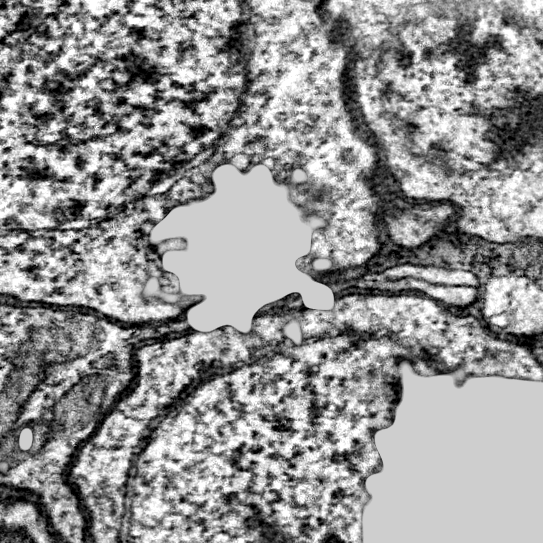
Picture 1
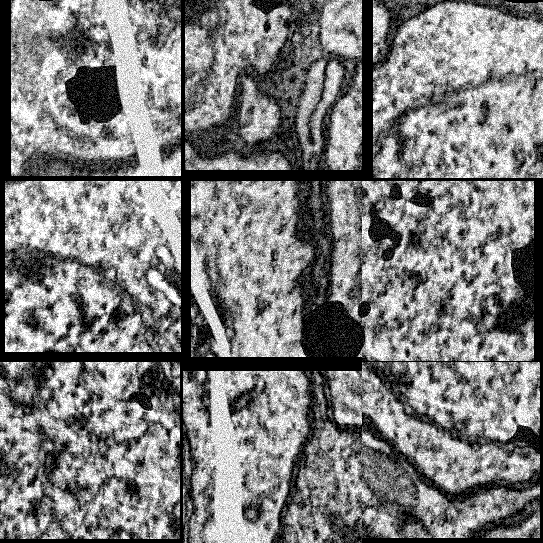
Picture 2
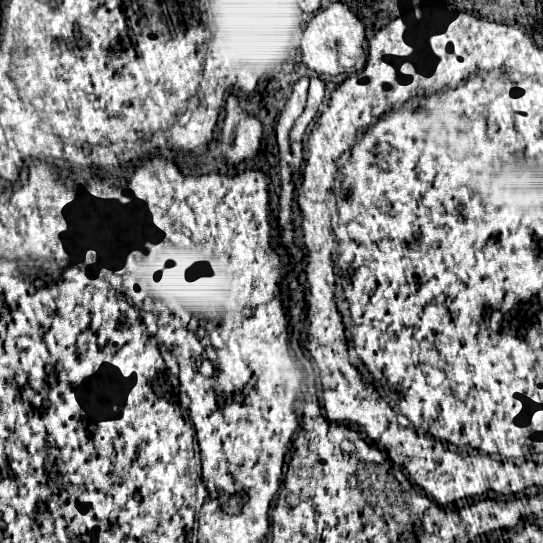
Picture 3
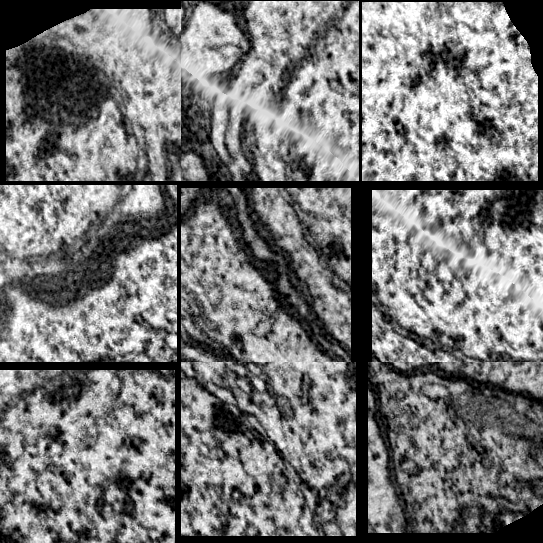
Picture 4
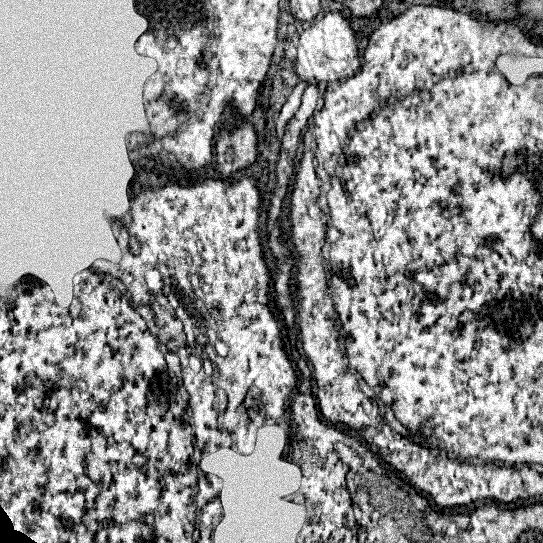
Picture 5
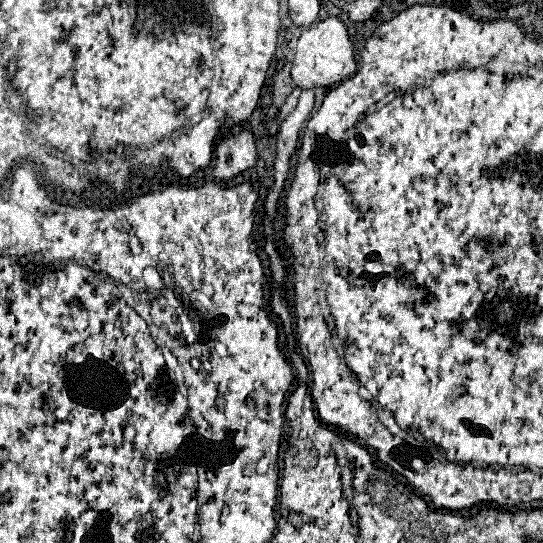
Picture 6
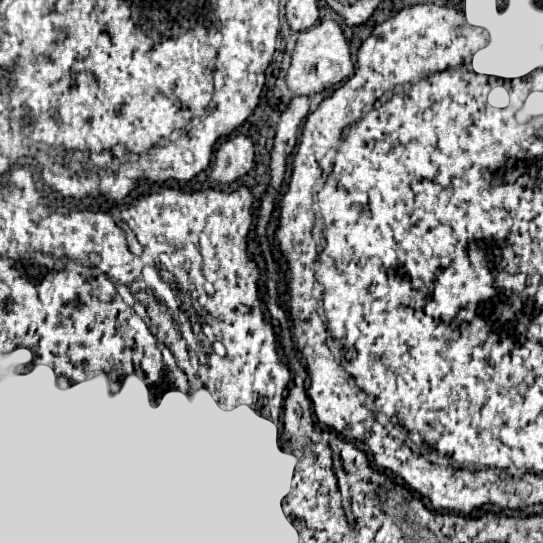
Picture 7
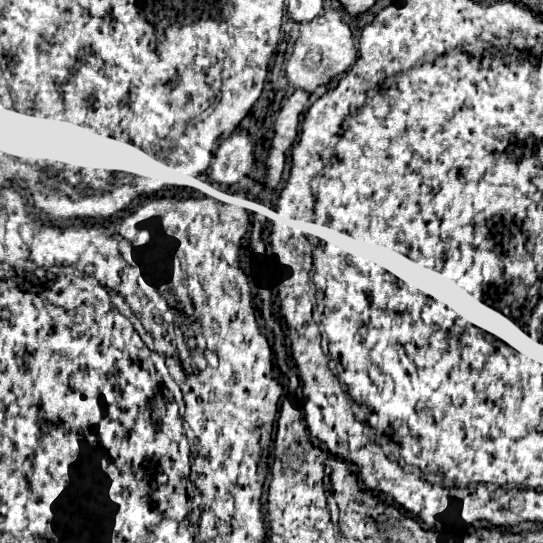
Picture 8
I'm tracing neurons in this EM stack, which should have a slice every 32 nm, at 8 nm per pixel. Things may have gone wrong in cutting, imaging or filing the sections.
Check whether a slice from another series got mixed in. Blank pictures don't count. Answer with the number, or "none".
none

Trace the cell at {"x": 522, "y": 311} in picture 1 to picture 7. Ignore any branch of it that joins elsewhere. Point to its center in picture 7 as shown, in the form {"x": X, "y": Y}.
{"x": 322, "y": 58}

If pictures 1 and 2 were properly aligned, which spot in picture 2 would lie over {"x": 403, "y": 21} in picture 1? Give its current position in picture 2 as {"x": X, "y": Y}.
{"x": 42, "y": 102}

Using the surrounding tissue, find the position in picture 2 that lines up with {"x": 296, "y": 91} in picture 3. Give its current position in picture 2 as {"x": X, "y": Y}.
{"x": 311, "y": 77}

